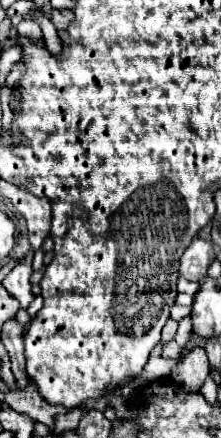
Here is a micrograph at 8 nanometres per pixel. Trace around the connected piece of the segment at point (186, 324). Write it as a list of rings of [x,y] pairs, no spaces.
[[[188,315],[178,322],[178,330],[174,340],[179,345],[185,345],[189,340],[191,332],[192,332],[192,319],[190,315]]]

